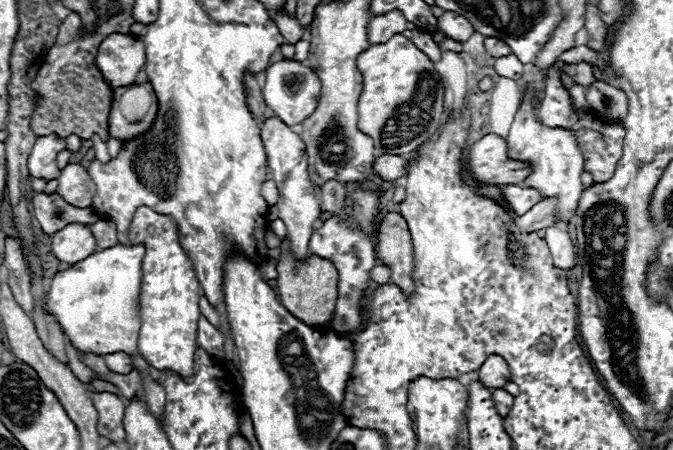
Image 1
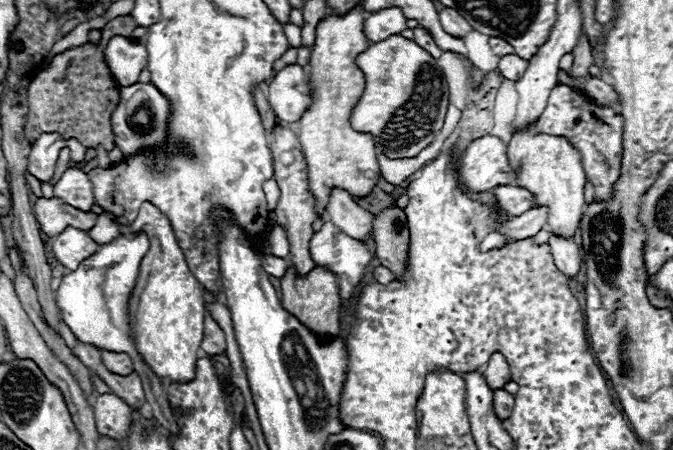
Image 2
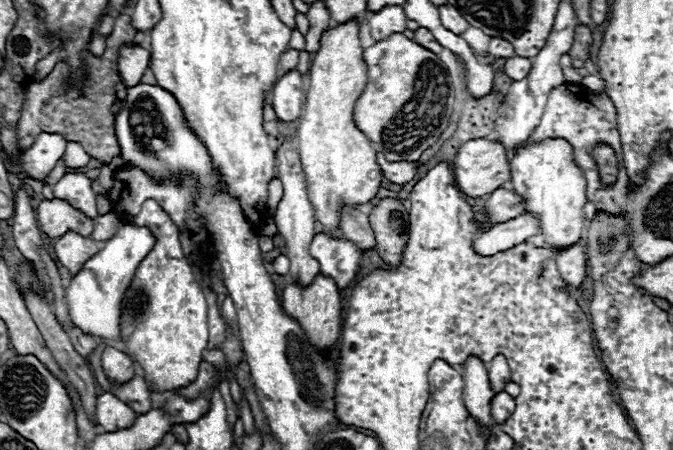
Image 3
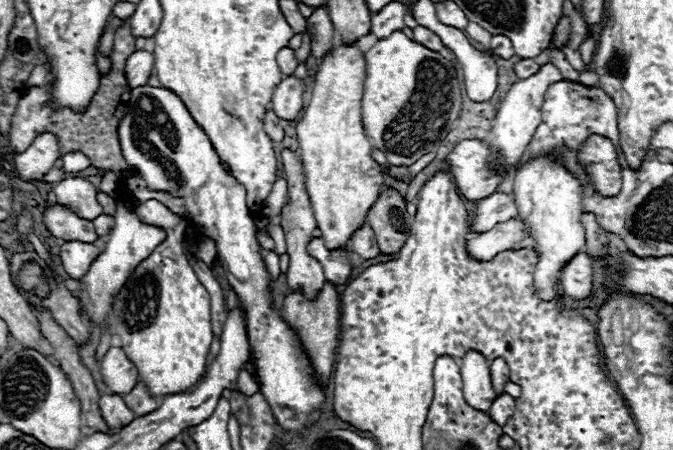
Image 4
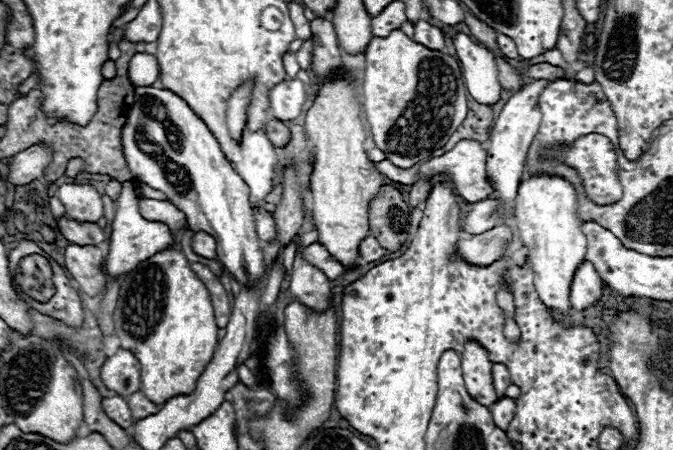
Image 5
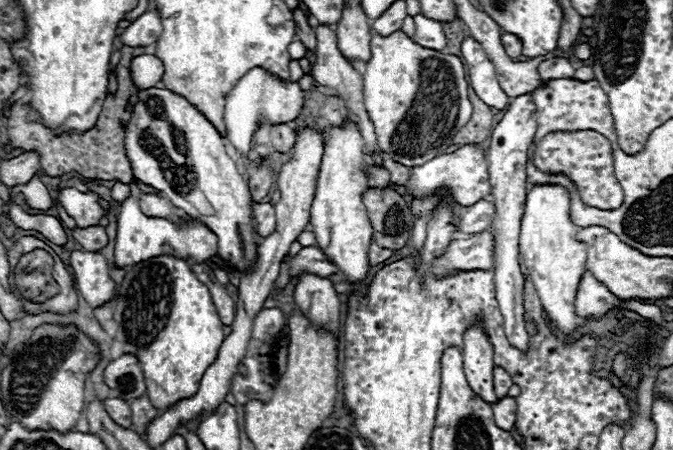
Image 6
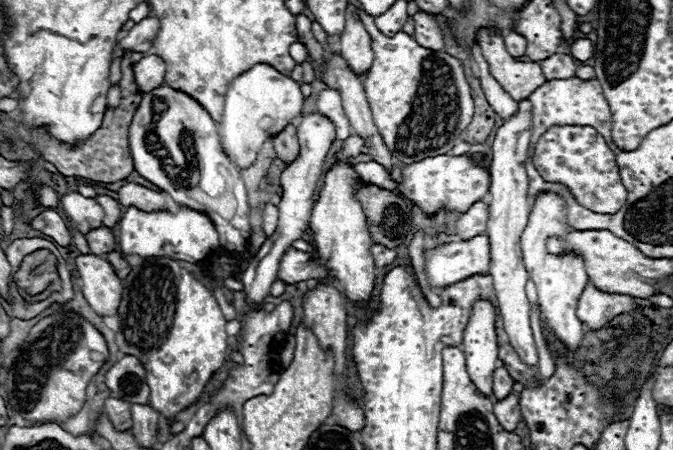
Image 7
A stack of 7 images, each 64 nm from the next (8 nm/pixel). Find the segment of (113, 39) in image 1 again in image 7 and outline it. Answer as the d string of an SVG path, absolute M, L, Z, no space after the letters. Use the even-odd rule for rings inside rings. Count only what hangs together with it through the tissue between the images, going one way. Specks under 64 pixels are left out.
M144 56L140 62L132 66L132 70L134 70L134 78L140 90L148 92L148 90L158 88L164 82L166 66L158 56Z

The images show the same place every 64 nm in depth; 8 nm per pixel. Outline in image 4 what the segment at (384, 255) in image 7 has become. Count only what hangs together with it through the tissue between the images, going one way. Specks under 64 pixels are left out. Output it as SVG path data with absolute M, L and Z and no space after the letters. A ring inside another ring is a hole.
M362 226L360 230L354 232L354 236L350 238L350 244L348 244L356 254L360 254L362 258L374 258L380 254L380 248L376 244L376 238L374 238L374 232L370 226Z

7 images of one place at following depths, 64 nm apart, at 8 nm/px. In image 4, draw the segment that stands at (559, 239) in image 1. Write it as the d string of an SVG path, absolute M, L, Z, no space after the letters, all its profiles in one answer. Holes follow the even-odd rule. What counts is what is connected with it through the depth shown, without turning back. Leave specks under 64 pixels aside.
M578 252L562 266L562 286L572 300L592 294L592 258L586 252Z

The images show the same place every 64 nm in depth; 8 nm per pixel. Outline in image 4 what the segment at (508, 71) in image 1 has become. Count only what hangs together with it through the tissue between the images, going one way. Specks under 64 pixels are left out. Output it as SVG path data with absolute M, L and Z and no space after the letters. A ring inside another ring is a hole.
M522 58L520 62L514 64L514 74L516 74L516 78L522 80L522 78L532 76L538 68L540 68L540 66L538 66L534 60L530 60L530 58Z

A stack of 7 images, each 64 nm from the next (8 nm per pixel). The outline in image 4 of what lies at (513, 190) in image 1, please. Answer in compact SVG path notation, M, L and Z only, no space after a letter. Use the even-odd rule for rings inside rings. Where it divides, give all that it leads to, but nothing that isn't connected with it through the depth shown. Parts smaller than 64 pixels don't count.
M494 192L476 204L476 214L472 218L472 230L486 232L494 228L496 224L512 220L516 216L518 216L518 208L516 208L514 196L506 192Z

